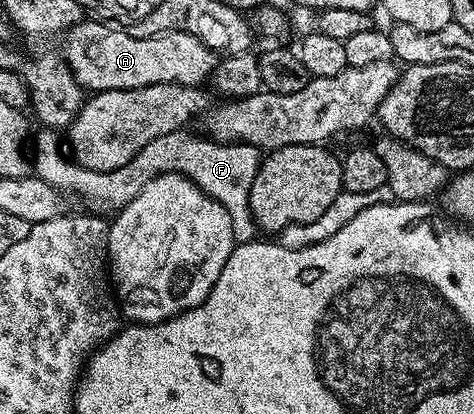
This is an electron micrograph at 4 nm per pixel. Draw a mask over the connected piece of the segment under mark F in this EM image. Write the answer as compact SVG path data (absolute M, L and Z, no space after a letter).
M40 130L40 133L37 136L35 133L34 136L34 146L40 149L40 168L35 171L35 175L62 194L69 197L81 196L92 206L93 213L115 214L134 199L146 182L162 174L177 172L178 175L185 176L187 180L197 184L207 196L214 198L224 207L226 214L230 214L234 238L238 242L251 241L257 235L258 229L255 220L252 219L248 195L252 180L260 169L261 149L249 144L220 144L207 135L195 136L188 131L192 130L162 134L154 138L154 142L142 146L140 153L130 162L126 162L126 166L113 172L99 172L82 167L65 153L64 157L60 153L60 144L56 141L57 133L52 130Z

